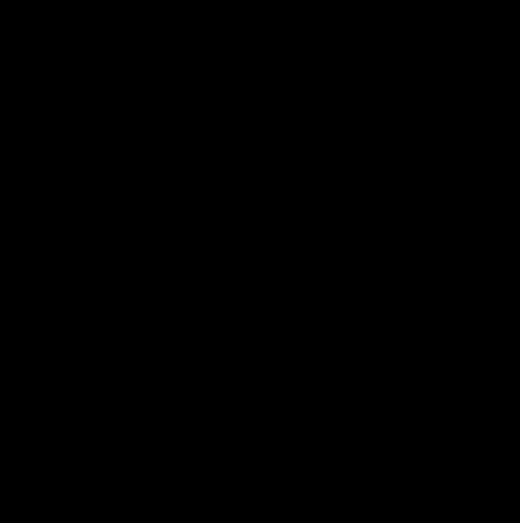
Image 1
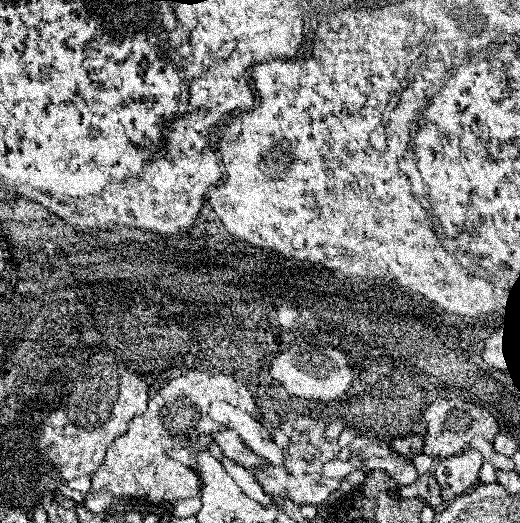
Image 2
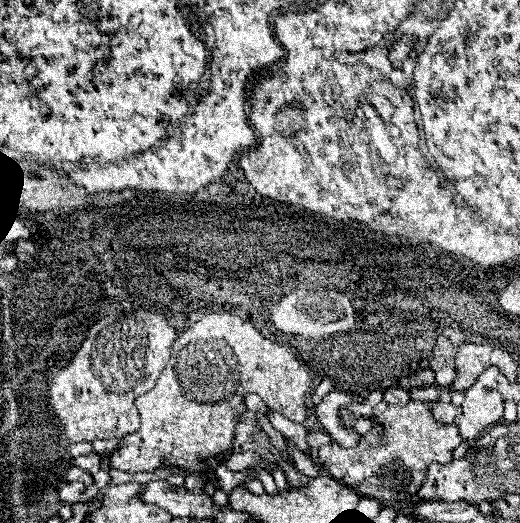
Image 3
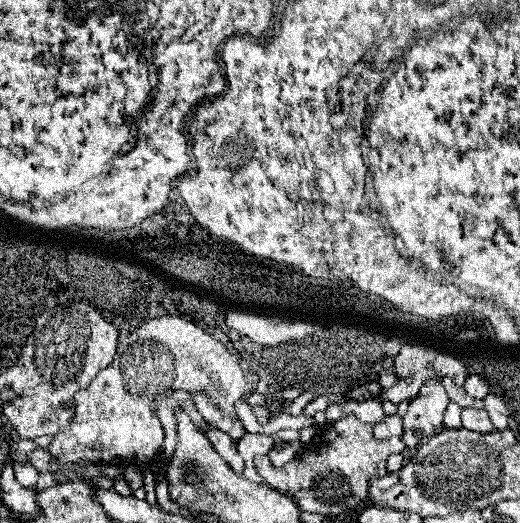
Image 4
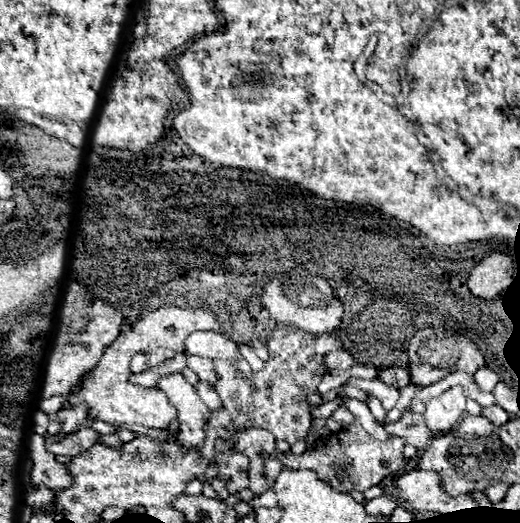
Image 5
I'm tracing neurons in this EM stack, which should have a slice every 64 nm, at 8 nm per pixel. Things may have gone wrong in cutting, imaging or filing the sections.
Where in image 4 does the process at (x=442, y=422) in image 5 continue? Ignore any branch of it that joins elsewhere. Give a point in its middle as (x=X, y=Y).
(x=424, y=416)

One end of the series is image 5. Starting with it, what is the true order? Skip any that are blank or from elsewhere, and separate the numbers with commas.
5, 2, 4, 3

